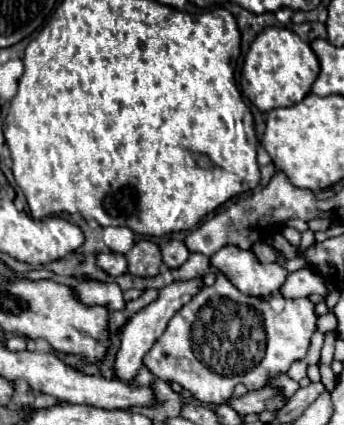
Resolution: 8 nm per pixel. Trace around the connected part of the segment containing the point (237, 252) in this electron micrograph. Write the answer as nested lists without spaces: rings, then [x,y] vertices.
[[[226,245],[214,253],[210,263],[222,271],[238,291],[254,297],[268,297],[276,293],[288,275],[282,265],[264,265],[254,257],[252,251],[242,251],[234,245]]]

